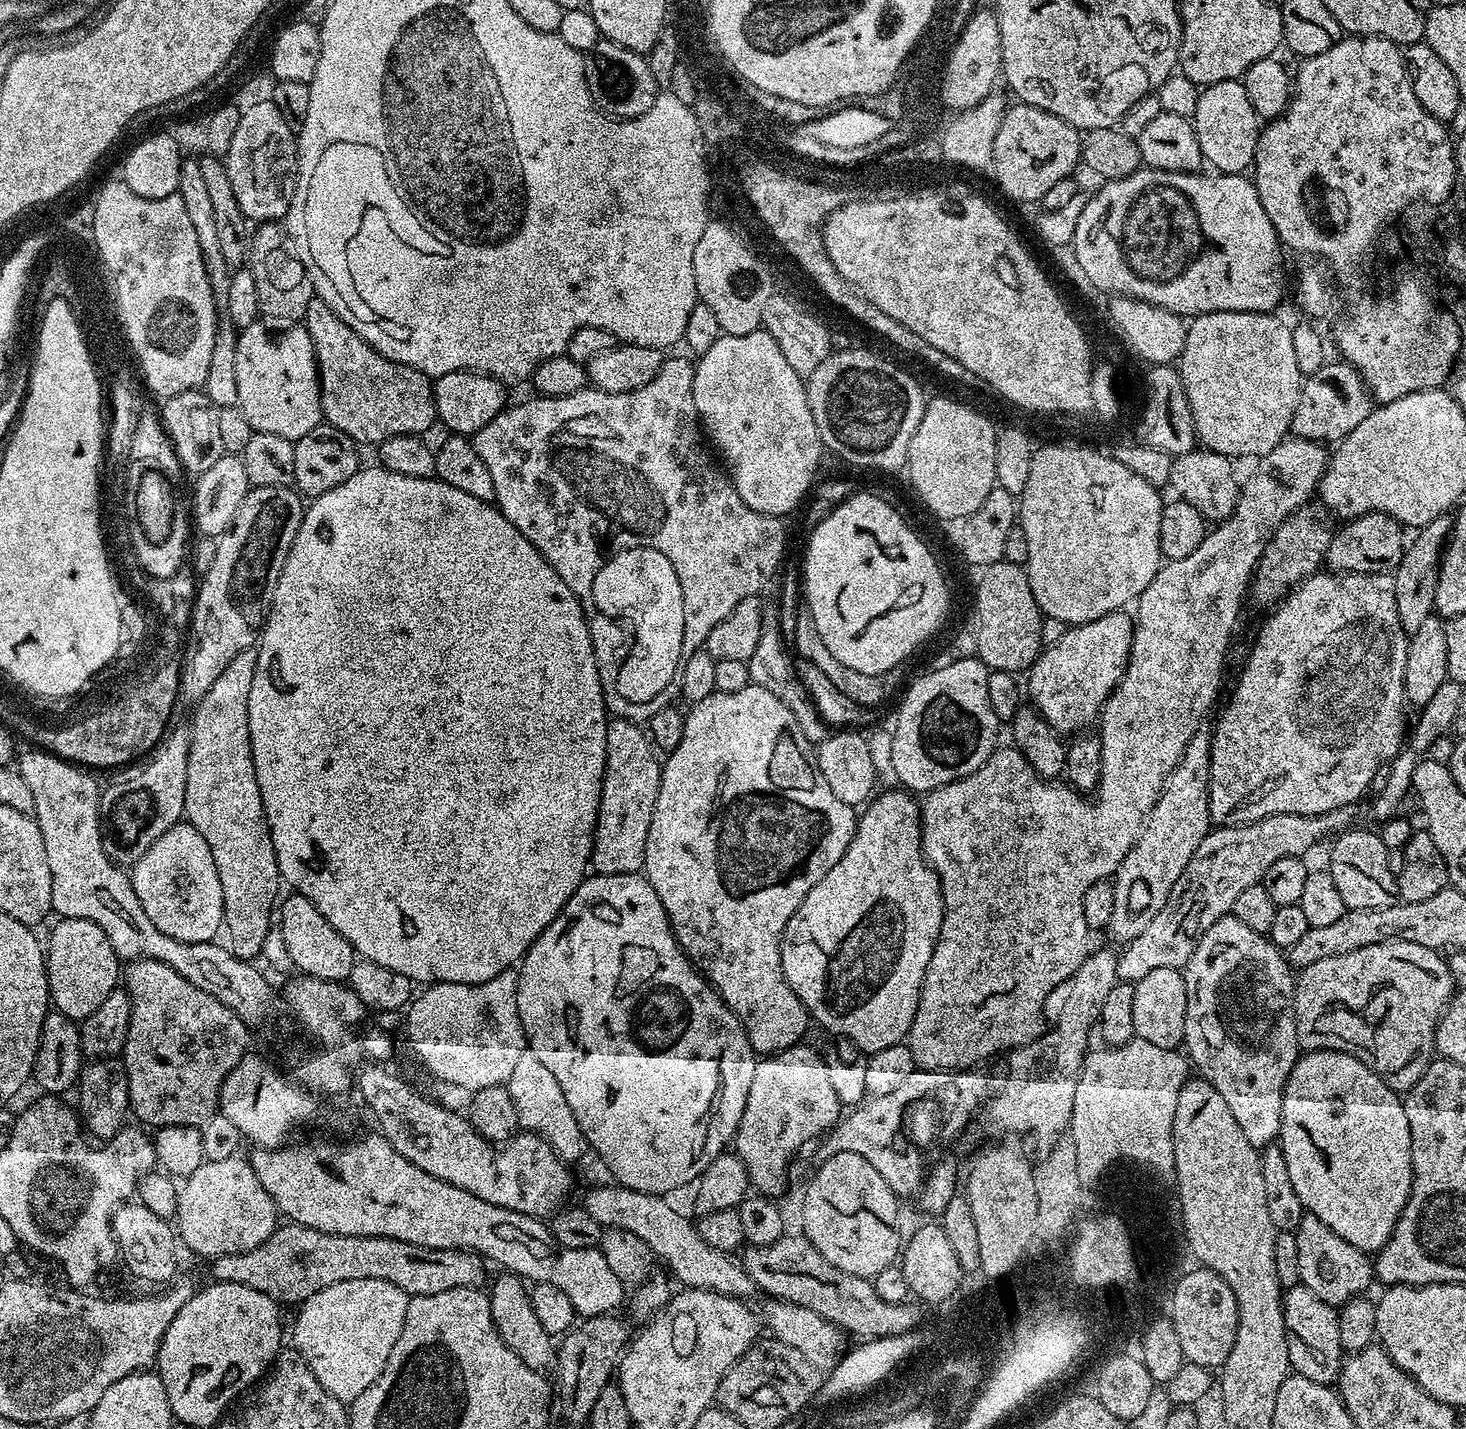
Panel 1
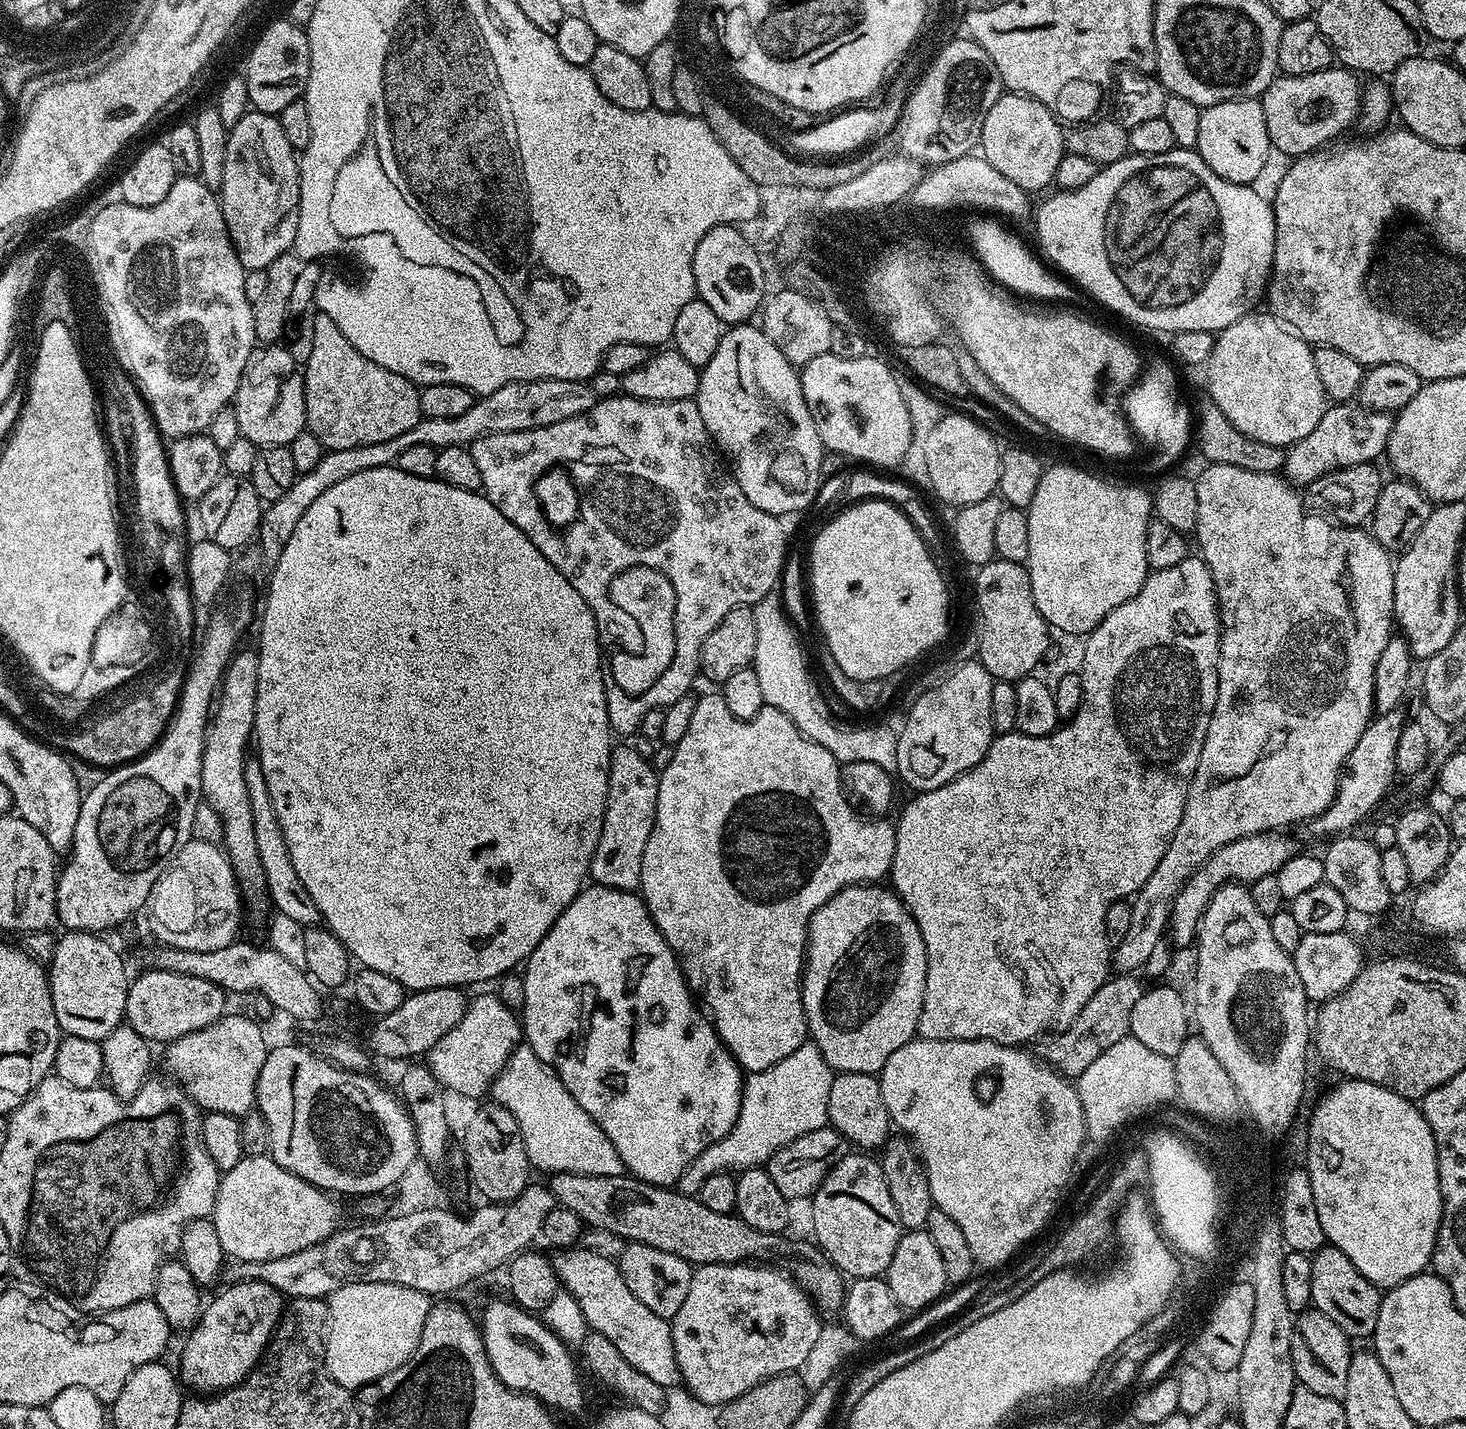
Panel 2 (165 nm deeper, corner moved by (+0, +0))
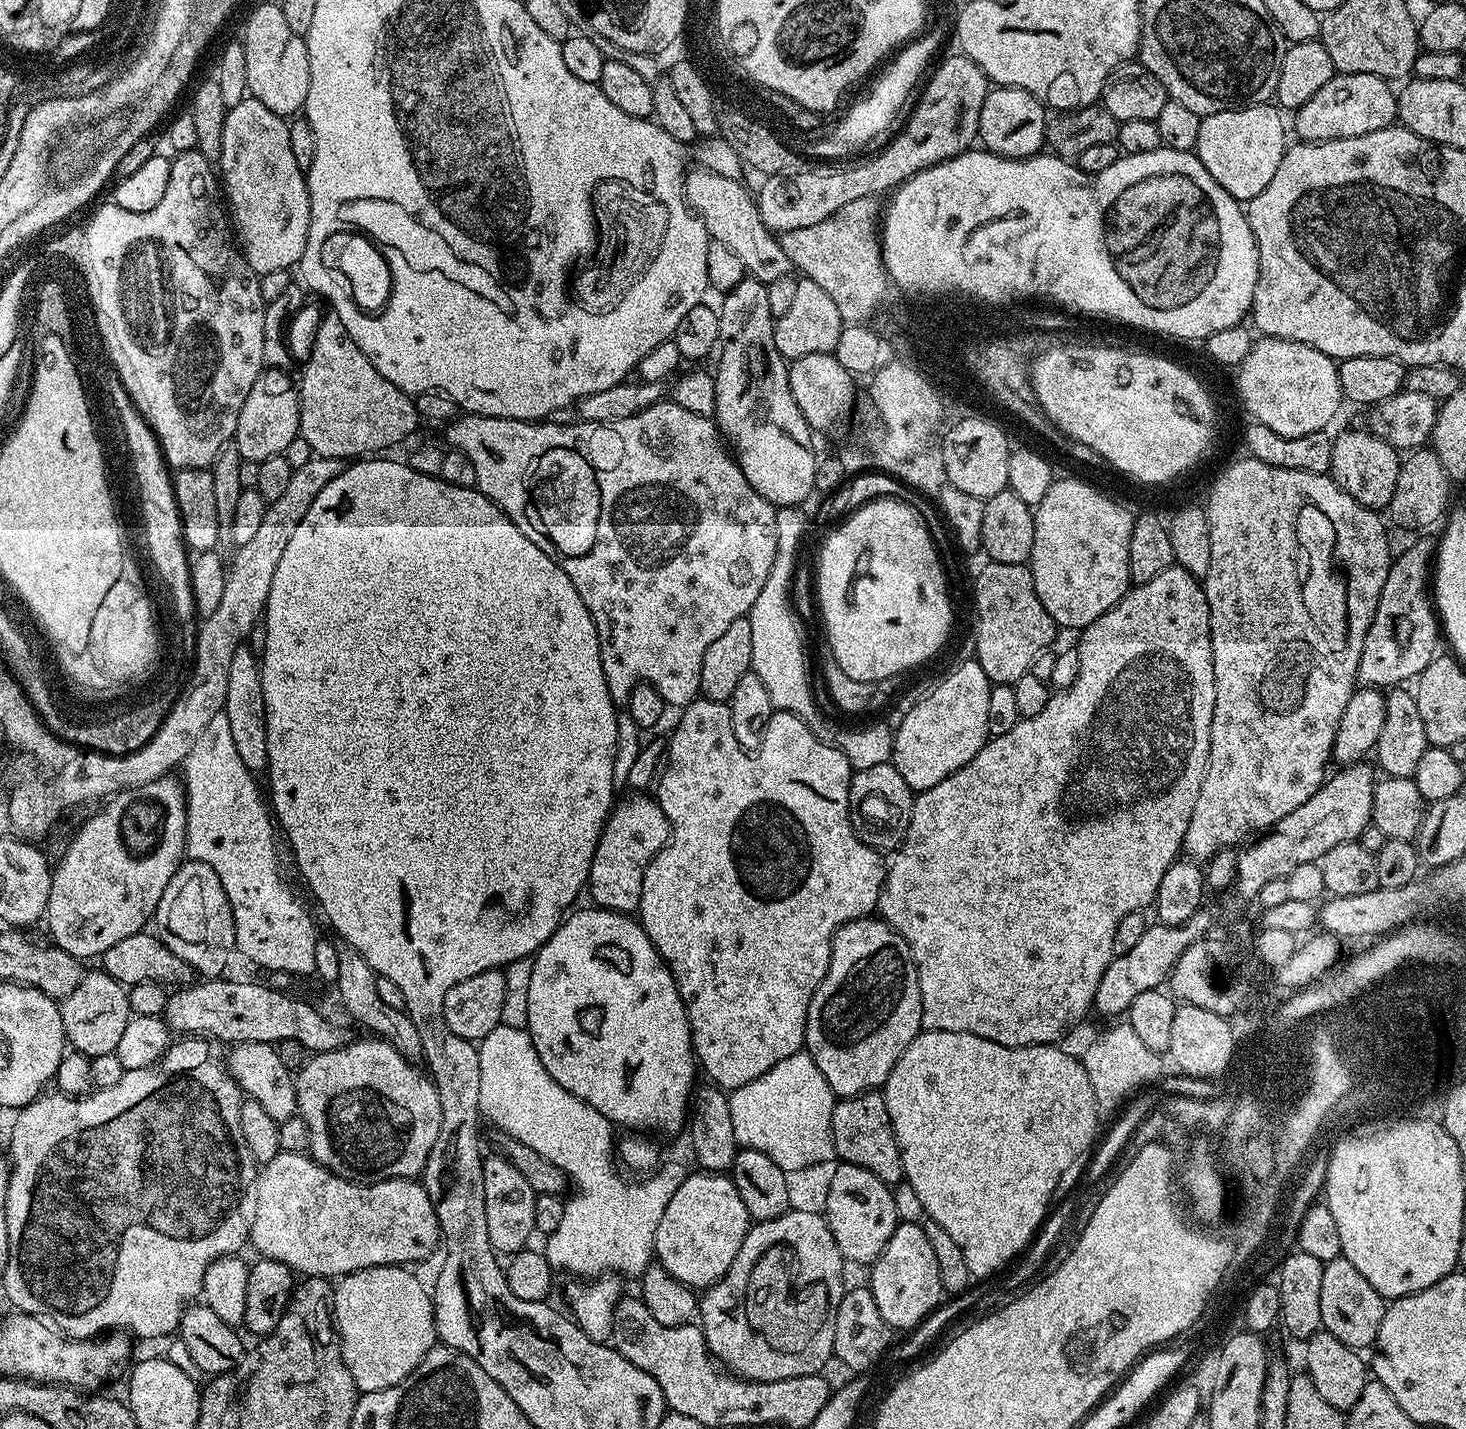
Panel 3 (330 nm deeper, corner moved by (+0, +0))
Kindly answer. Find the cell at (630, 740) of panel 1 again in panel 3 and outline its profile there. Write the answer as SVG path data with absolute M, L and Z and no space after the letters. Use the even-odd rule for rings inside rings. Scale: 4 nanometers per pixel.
M632 794L629 800L621 804L619 801L608 814L590 862L586 892L592 895L591 903L611 912L635 913L642 898L646 866L650 866L652 859L667 846L671 835L672 827L659 800L648 794Z

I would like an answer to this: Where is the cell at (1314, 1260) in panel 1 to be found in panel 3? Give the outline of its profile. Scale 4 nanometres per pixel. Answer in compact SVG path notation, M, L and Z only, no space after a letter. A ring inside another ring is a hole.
M1343 1254L1324 1261L1320 1301L1323 1331L1334 1334L1338 1342L1346 1342L1346 1346L1357 1350L1371 1349L1375 1345L1384 1317L1385 1297L1380 1296L1378 1290L1374 1290L1374 1286L1362 1278L1362 1274L1358 1274L1354 1262L1347 1260Z

